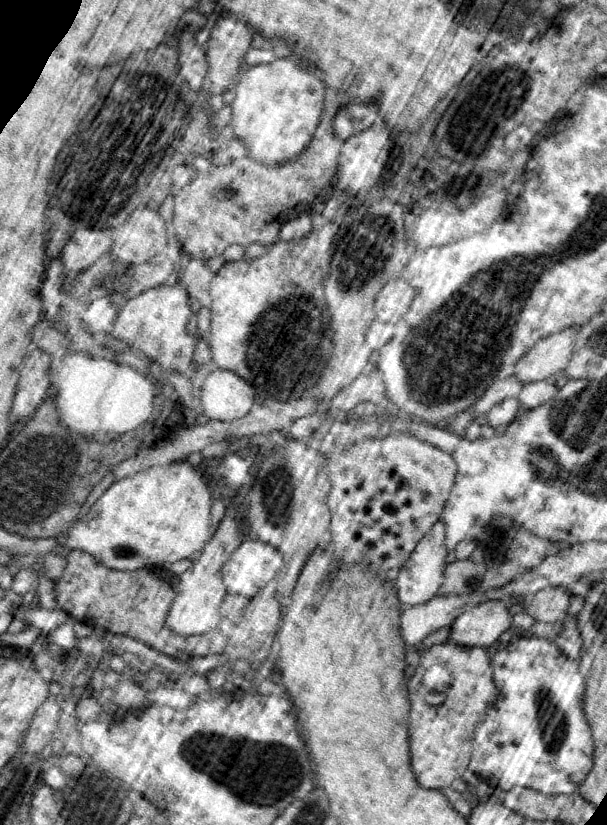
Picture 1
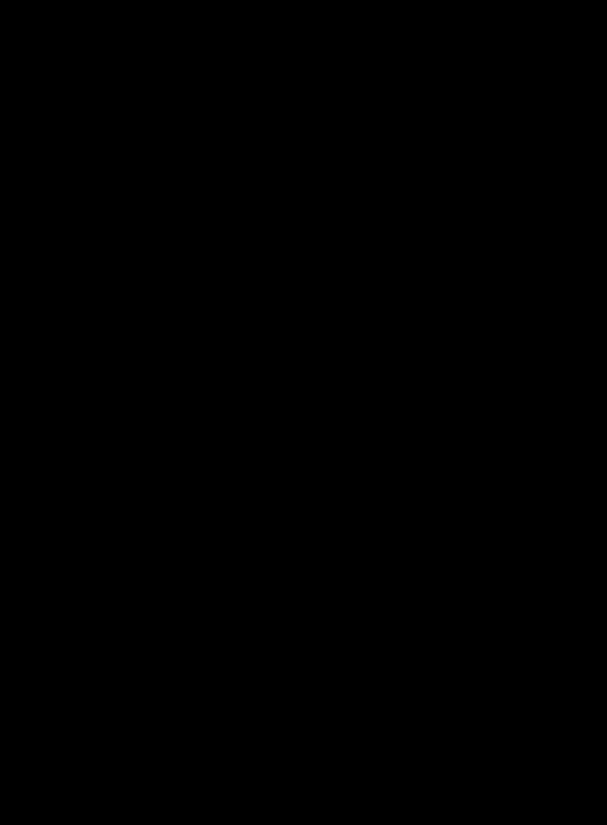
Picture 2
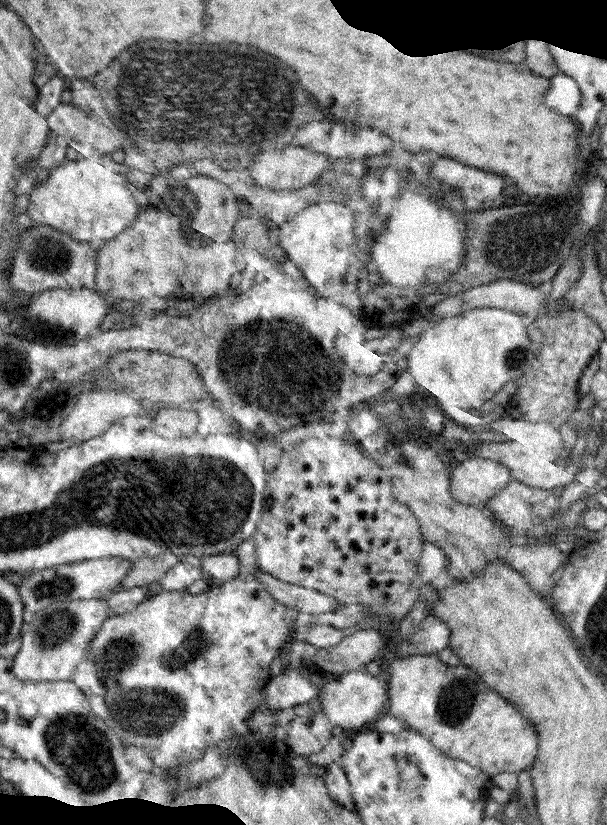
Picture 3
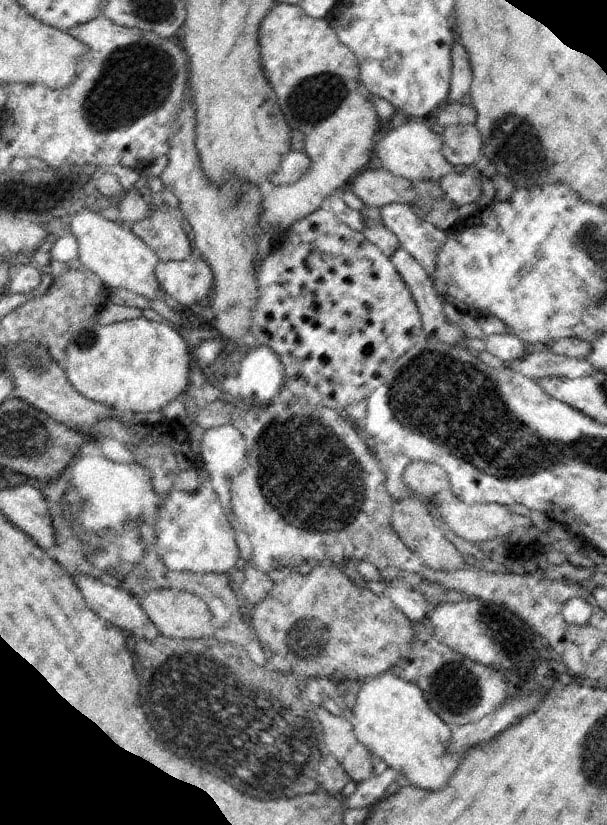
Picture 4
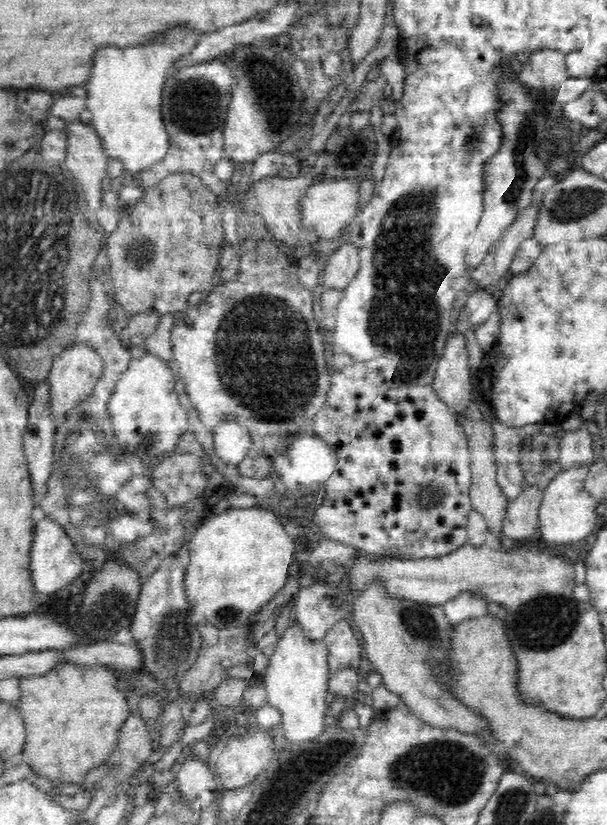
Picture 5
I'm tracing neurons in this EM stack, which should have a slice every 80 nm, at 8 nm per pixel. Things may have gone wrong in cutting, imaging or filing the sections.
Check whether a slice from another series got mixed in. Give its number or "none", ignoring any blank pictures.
none

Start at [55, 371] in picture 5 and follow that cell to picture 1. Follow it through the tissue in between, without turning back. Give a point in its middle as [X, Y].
[142, 235]

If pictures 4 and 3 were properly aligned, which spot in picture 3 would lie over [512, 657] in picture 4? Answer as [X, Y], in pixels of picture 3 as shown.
[14, 310]

